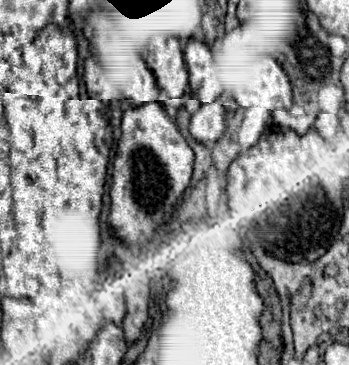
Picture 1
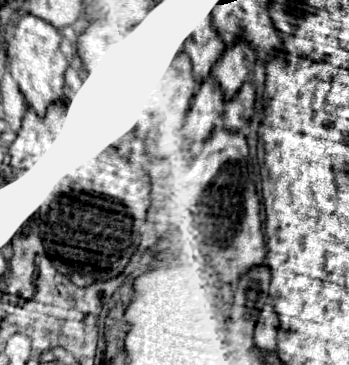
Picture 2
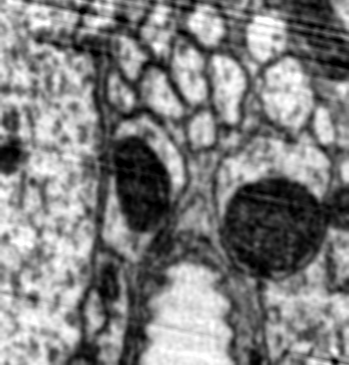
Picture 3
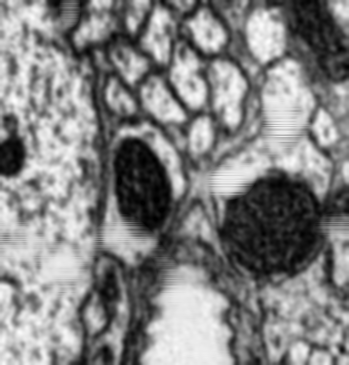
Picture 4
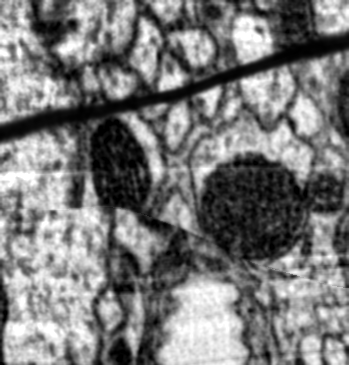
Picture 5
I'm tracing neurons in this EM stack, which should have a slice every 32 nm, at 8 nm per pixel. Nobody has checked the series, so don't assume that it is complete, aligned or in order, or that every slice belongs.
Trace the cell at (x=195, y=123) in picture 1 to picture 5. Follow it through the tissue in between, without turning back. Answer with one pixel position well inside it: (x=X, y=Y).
(x=177, y=123)

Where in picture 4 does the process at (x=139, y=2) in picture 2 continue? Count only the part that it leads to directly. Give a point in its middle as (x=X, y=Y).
(x=203, y=30)

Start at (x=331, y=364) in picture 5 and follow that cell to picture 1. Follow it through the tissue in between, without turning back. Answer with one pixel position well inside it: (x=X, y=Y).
(x=342, y=362)

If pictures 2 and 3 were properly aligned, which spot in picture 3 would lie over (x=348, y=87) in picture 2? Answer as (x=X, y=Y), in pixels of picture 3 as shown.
(x=14, y=67)

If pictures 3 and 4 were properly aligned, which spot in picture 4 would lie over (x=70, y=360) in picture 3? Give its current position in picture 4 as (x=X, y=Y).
(x=70, y=360)

